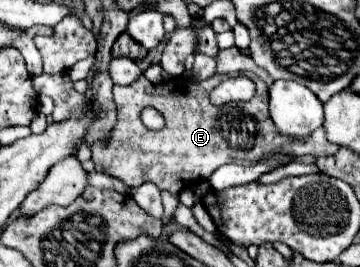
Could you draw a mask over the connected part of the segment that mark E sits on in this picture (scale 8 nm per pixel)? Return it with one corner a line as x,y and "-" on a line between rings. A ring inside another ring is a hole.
242,71
236,75
246,75
256,83
256,95
250,101
242,101
242,103
226,103
226,105
212,105
208,95
210,95
210,79
206,81
190,81
190,79
182,79
182,77
174,77
174,79
166,79
162,83
150,83
144,75
140,75
134,83
130,85
114,85
114,103
118,109
118,121
110,131
110,137
106,137
104,141
96,141
96,145
92,145
92,159
96,165
104,165
106,171
110,175
116,175
118,179
122,179
126,185
130,187
138,187
144,181
152,181
158,185
158,189
168,189
170,193
180,193
184,187
178,187
178,179
180,185
188,185
188,183
200,183
200,181
208,181
210,175
226,163
242,163
242,165
256,165
264,159
270,159
274,155
292,155
292,157
302,157
302,155
314,155
316,159
322,155
334,155
338,151
338,145
330,143
326,139
326,131
324,127
316,129
316,133
312,133
312,137
306,137
304,141
294,139
294,137
284,137
282,133
276,133
276,127
272,125
270,113
268,113
268,87
262,83
262,79
254,73
-
144,107
154,107
158,109
164,119
166,125
162,131
148,131
142,123
140,123
140,111

